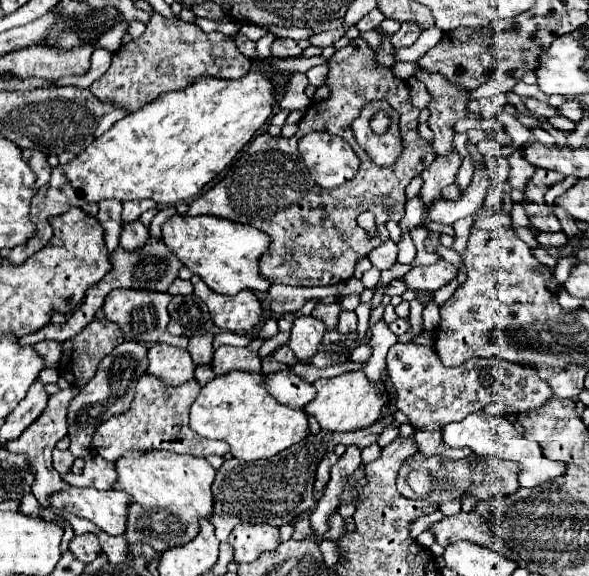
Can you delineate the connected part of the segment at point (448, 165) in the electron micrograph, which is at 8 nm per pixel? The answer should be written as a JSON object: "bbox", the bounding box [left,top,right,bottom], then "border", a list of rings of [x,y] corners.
{"bbox":[419,153,461,227],"border":[[[451,153],[451,157],[437,157],[423,173],[423,187],[419,191],[419,199],[423,203],[423,221],[419,223],[419,227],[425,227],[431,223],[429,219],[429,211],[433,207],[435,201],[439,201],[441,197],[441,189],[445,185],[451,185],[455,181],[457,169],[461,165],[461,157],[455,153]]]}

